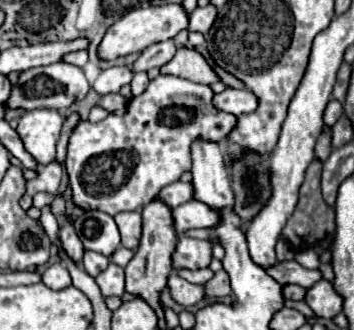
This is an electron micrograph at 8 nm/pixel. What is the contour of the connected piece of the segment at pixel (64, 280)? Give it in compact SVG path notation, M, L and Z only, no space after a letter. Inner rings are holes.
M55 263L51 267L45 269L45 273L41 275L43 283L49 287L49 289L65 289L71 285L71 277L69 277L69 271L61 265L61 263Z

